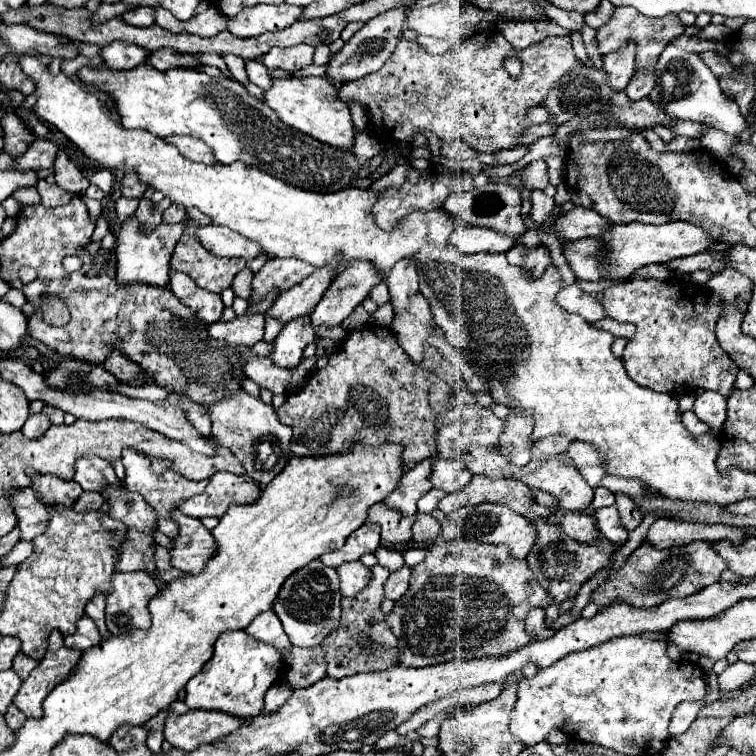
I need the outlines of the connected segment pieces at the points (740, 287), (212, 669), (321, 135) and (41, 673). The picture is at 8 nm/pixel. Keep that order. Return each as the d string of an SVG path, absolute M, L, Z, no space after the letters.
M724 269L720 273L716 273L708 283L706 289L710 289L712 295L718 295L726 301L732 299L740 299L740 297L748 297L748 293L752 291L752 285L744 275L740 275L734 269Z
M244 631L222 633L216 641L214 657L204 665L204 669L188 681L184 703L190 709L222 711L238 719L254 719L264 707L264 693L282 673L282 657L272 645L252 639Z
M304 77L304 79L274 79L270 91L264 93L266 103L276 111L276 115L292 129L298 129L324 145L334 149L352 151L356 127L350 117L348 105L338 97L336 87L326 77Z
M52 631L46 657L22 683L20 691L14 697L14 705L26 717L42 717L42 701L56 685L64 683L72 675L80 657L80 651L68 649L64 645L64 635L60 631Z

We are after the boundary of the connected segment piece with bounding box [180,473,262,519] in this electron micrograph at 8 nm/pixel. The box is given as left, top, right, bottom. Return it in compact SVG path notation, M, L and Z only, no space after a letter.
M216 473L210 477L208 489L180 505L180 511L192 517L222 517L230 505L252 505L260 499L262 489L234 473Z

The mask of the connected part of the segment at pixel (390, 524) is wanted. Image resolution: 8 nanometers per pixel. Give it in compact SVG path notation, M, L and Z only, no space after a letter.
M376 503L370 507L368 521L378 523L382 527L382 541L386 545L394 545L412 539L412 525L416 521L416 515L406 517L384 503Z

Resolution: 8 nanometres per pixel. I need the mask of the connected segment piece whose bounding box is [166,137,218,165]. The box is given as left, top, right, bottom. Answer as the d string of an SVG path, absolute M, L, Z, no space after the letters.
M172 137L172 139L166 139L168 143L174 143L174 147L184 155L184 157L188 157L190 161L202 161L202 163L208 163L208 165L216 165L218 161L216 161L216 157L214 157L214 151L208 147L208 145L204 145L200 139L192 139L192 143L190 143L190 139L188 137Z

